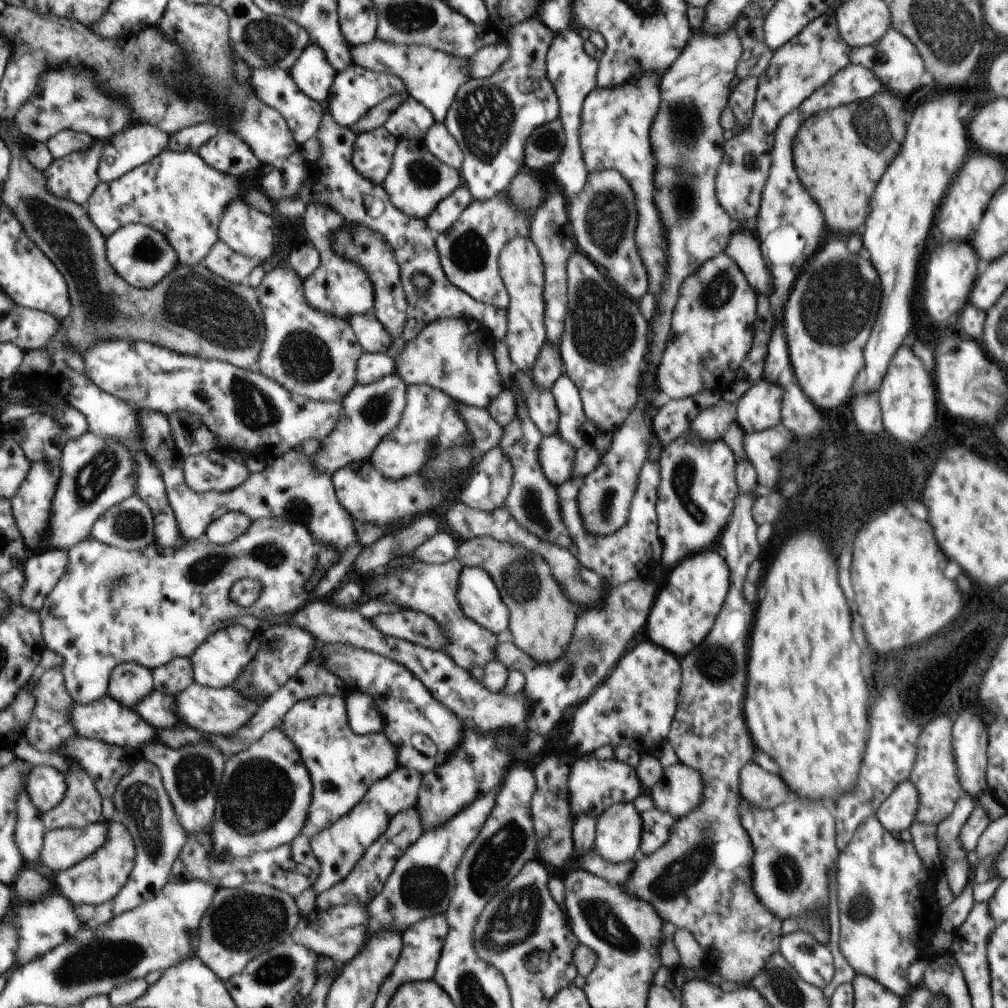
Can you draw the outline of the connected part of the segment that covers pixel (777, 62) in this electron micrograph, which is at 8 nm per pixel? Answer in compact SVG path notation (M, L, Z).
M823 14L807 24L784 46L773 51L768 68L758 78L757 95L751 121L738 134L732 135L731 139L725 141L723 146L724 156L715 176L715 195L720 206L730 215L730 218L740 222L740 224L757 220L761 194L772 166L771 152L775 130L780 120L788 113L796 110L799 104L802 104L815 90L818 90L818 87L826 84L834 74L850 63L851 49L851 46L848 46L841 37L835 17L832 14Z

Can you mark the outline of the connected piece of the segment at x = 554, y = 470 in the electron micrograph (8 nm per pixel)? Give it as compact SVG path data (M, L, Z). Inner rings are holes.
M560 434L544 437L539 446L539 461L546 478L555 485L573 478L577 449Z

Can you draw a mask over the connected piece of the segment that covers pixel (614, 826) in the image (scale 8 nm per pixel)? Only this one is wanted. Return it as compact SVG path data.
M634 803L614 804L597 817L594 850L614 864L635 860L640 855L642 827Z

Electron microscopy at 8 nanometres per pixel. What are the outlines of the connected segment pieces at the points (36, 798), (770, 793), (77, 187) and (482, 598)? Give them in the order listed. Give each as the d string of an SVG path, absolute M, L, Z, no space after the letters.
M49 765L34 766L27 776L26 788L40 812L51 811L66 796L66 774Z
M750 762L740 771L739 787L742 798L761 809L775 809L790 798L782 778Z
M95 139L90 149L72 153L61 159L53 159L43 170L47 189L61 199L68 199L86 206L99 184L99 158L103 146L110 139Z
M464 567L457 588L464 614L496 636L509 628L510 613L496 583L483 568Z

